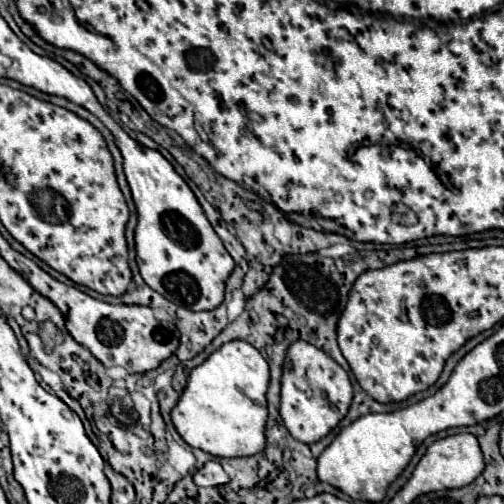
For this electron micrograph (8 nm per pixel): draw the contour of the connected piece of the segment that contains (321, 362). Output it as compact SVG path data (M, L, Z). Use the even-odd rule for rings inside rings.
M304 341L290 345L282 373L280 415L294 439L310 445L326 437L346 417L352 395L354 393L348 373L332 357Z

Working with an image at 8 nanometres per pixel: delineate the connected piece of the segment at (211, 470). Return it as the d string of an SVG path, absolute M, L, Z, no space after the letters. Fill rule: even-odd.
M208 461L202 469L194 473L194 483L202 487L218 487L218 485L226 485L228 481L230 477L226 475L226 471L218 461Z

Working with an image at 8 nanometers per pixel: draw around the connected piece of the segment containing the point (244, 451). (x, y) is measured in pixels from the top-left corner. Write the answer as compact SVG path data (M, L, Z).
M224 343L200 367L192 369L188 385L170 413L172 423L190 447L202 449L214 457L256 455L264 449L268 381L268 363L250 343Z

